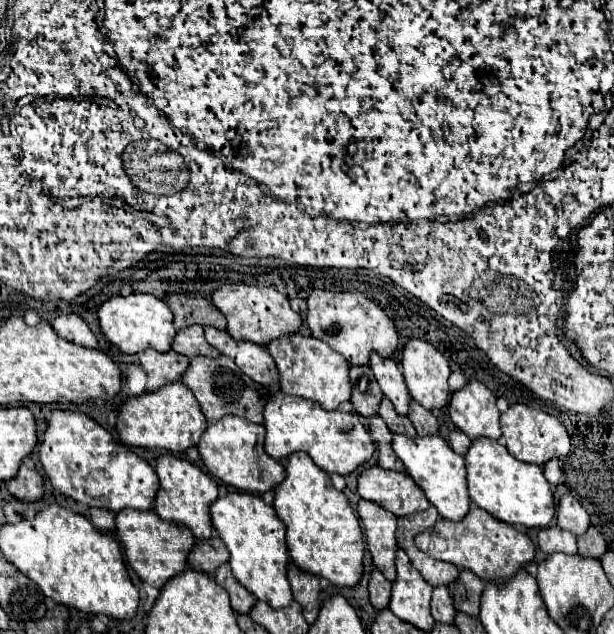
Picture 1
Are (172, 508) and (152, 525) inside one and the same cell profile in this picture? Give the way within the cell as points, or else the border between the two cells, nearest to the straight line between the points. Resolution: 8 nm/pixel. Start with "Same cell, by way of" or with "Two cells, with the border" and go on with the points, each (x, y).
Two cells, with the border (154, 510), (161, 519), (187, 527), (188, 530), (192, 531), (196, 540)

